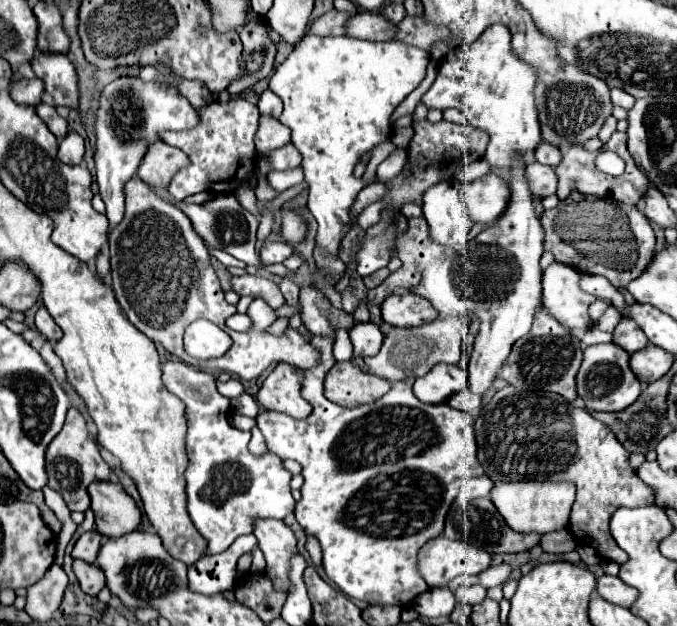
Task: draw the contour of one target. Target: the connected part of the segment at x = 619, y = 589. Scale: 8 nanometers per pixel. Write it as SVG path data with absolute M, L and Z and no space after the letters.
M602 575L598 579L596 591L606 601L622 605L622 607L630 607L638 599L638 595L640 595L636 589L632 589L630 585L626 585L624 581L620 581L618 577L612 577L612 575Z

